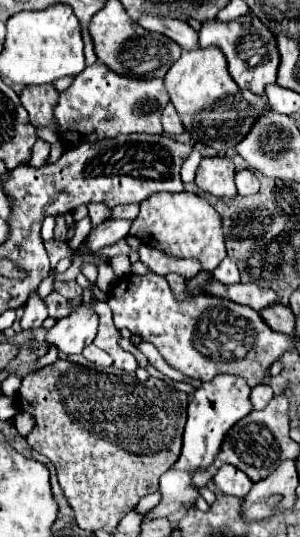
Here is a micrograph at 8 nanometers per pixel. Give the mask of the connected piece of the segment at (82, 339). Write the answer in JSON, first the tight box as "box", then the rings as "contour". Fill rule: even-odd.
{"box":[46,294,100,354],"contour":[[[96,294],[88,304],[80,302],[70,316],[58,320],[48,330],[46,342],[56,344],[56,348],[66,354],[80,354],[84,346],[92,344],[98,332],[98,314],[94,314],[94,302],[100,302]]]}

